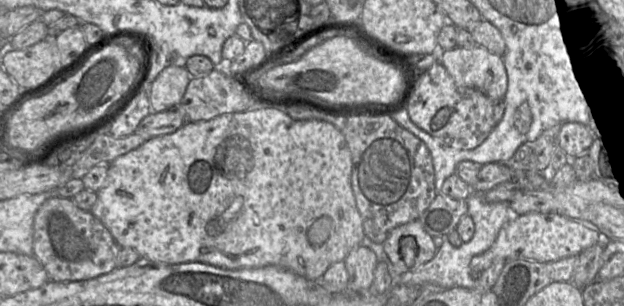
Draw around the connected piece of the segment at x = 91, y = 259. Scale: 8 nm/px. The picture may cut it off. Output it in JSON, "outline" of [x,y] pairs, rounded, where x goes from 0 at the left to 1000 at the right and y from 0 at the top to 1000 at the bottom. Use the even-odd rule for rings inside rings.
{"outline":[[[96,641],[74,654],[53,729],[53,833],[87,922],[143,915],[188,876],[192,804],[170,739],[144,690],[122,673],[115,647]]]}

